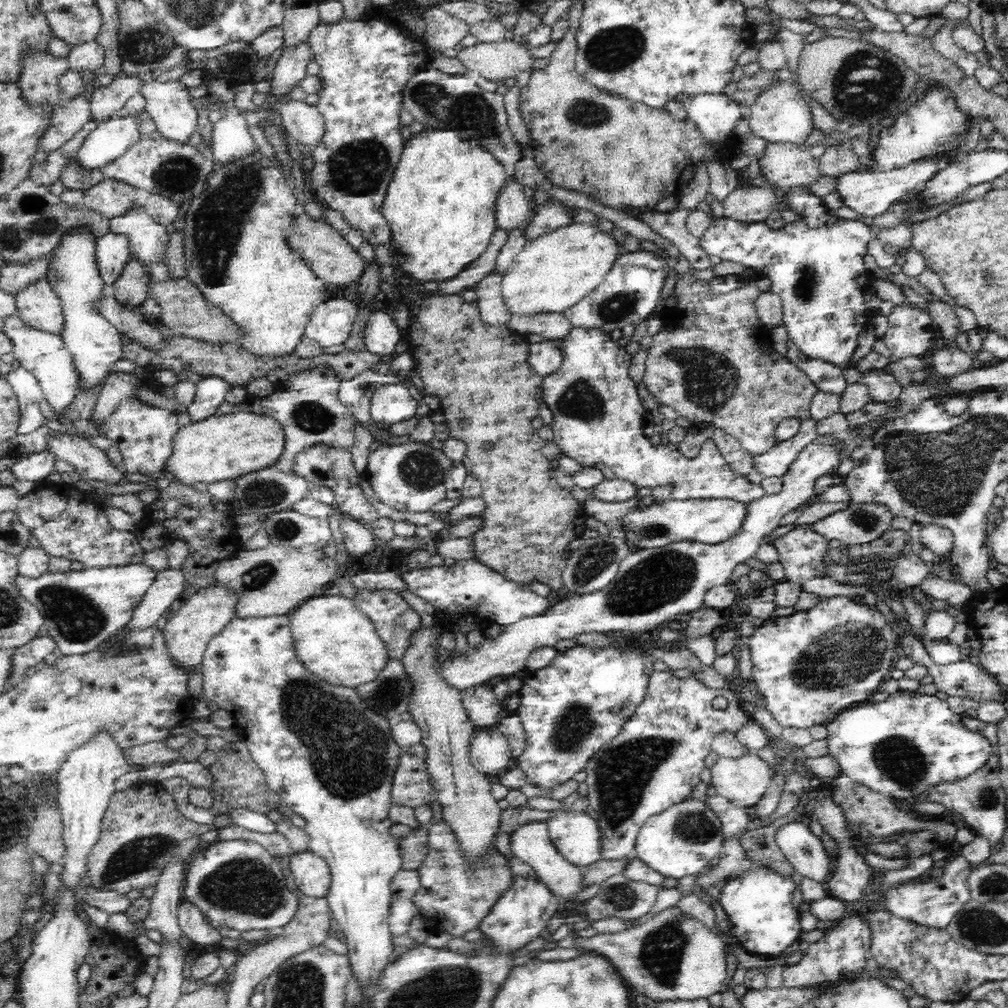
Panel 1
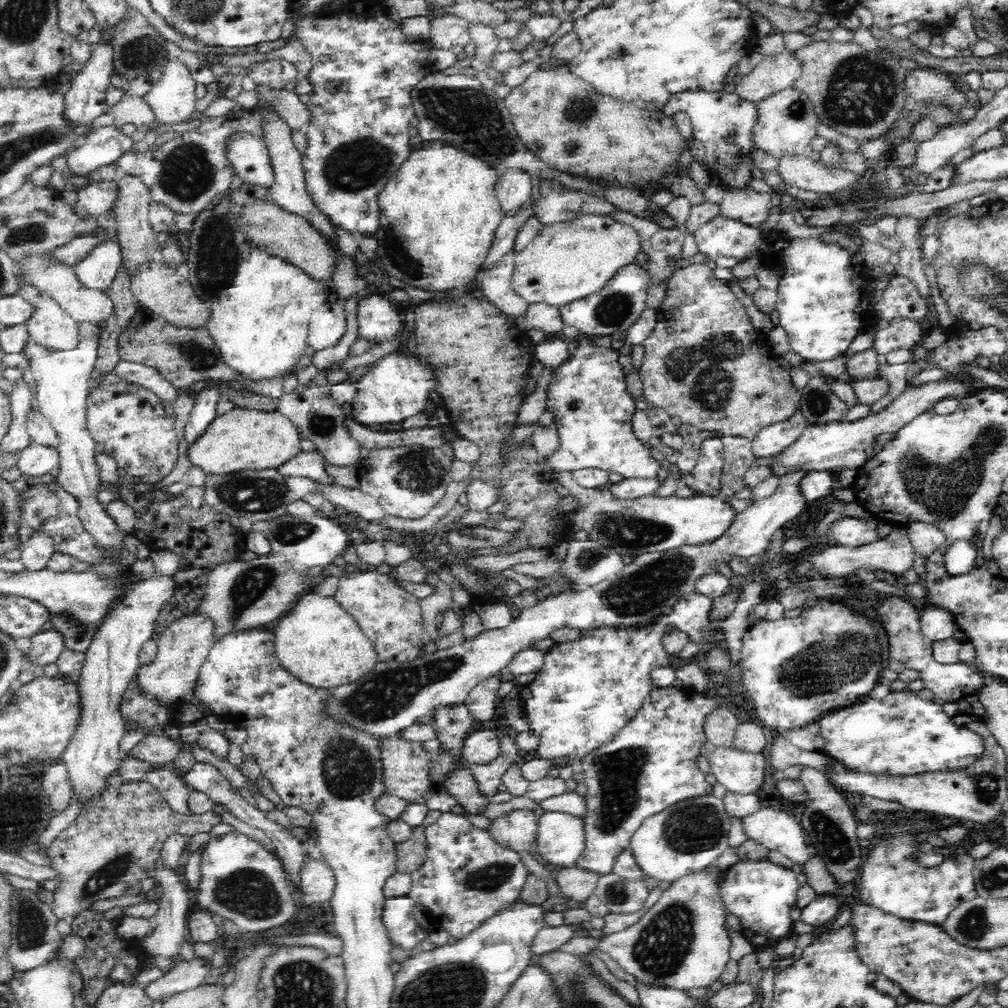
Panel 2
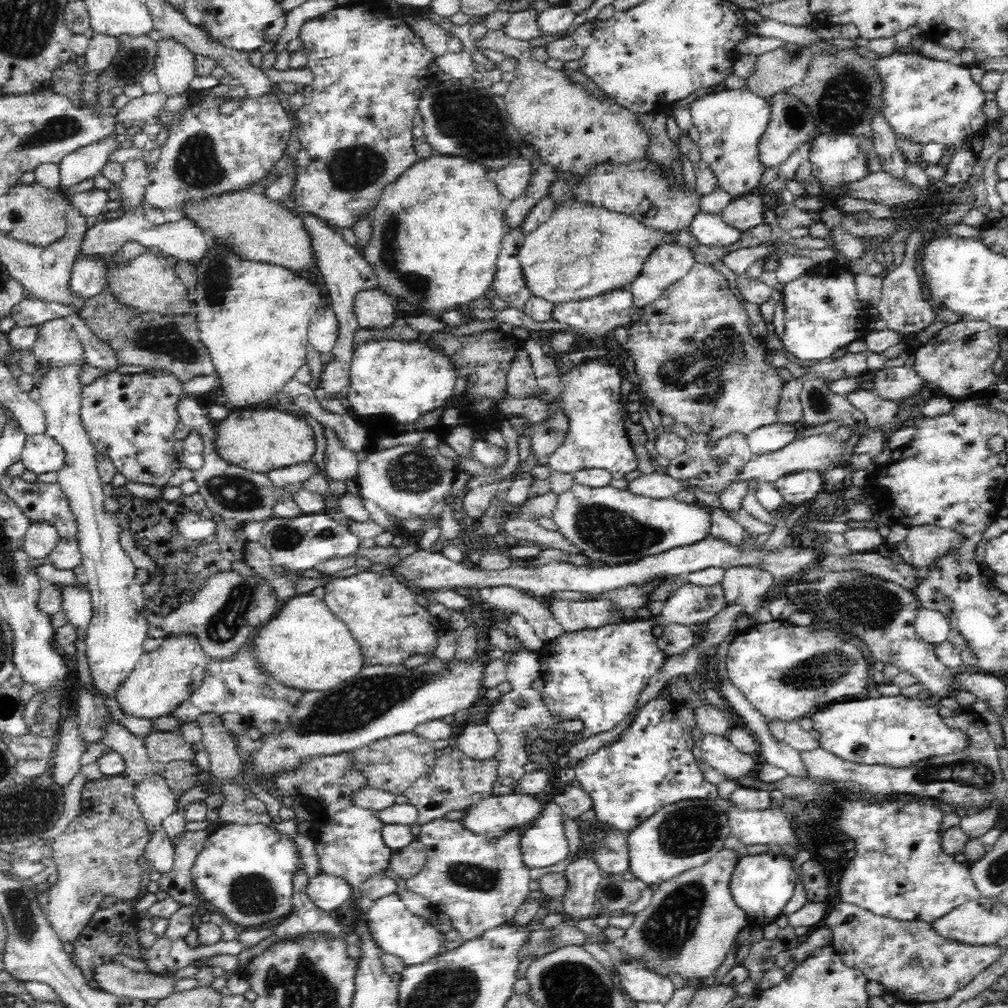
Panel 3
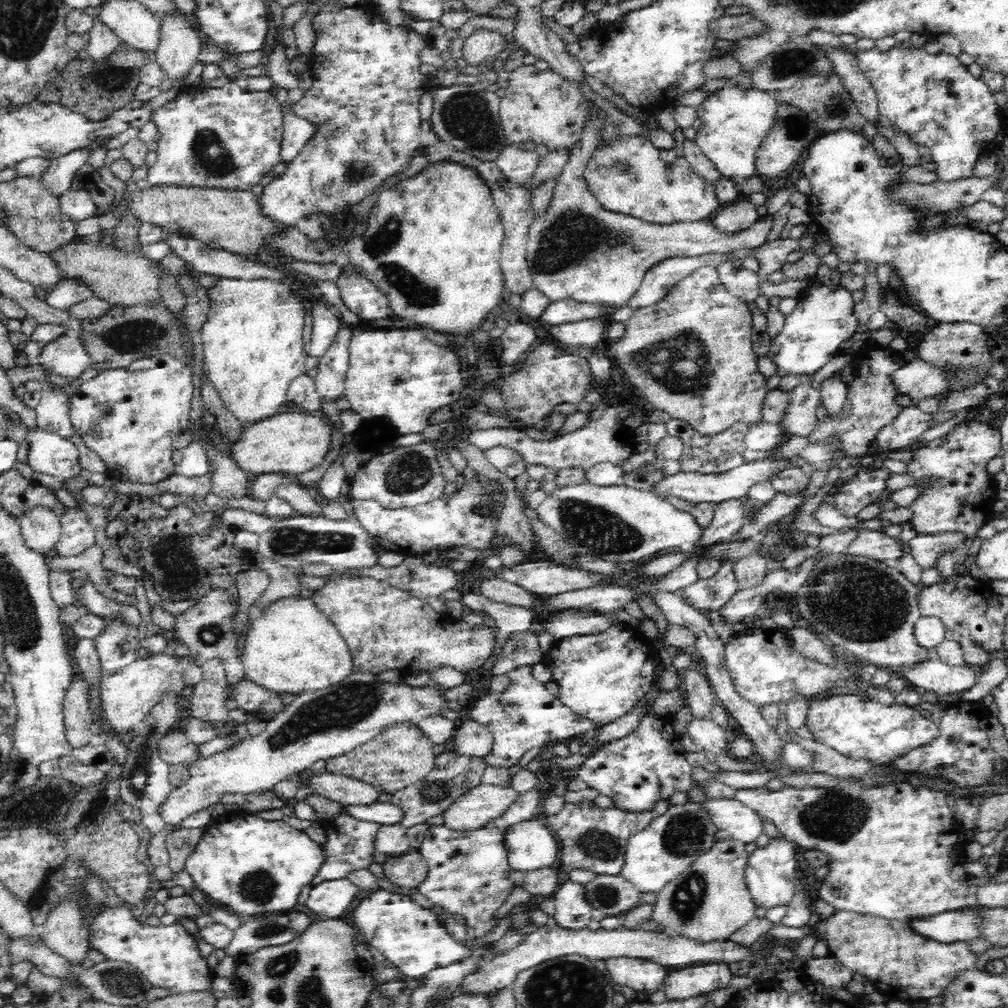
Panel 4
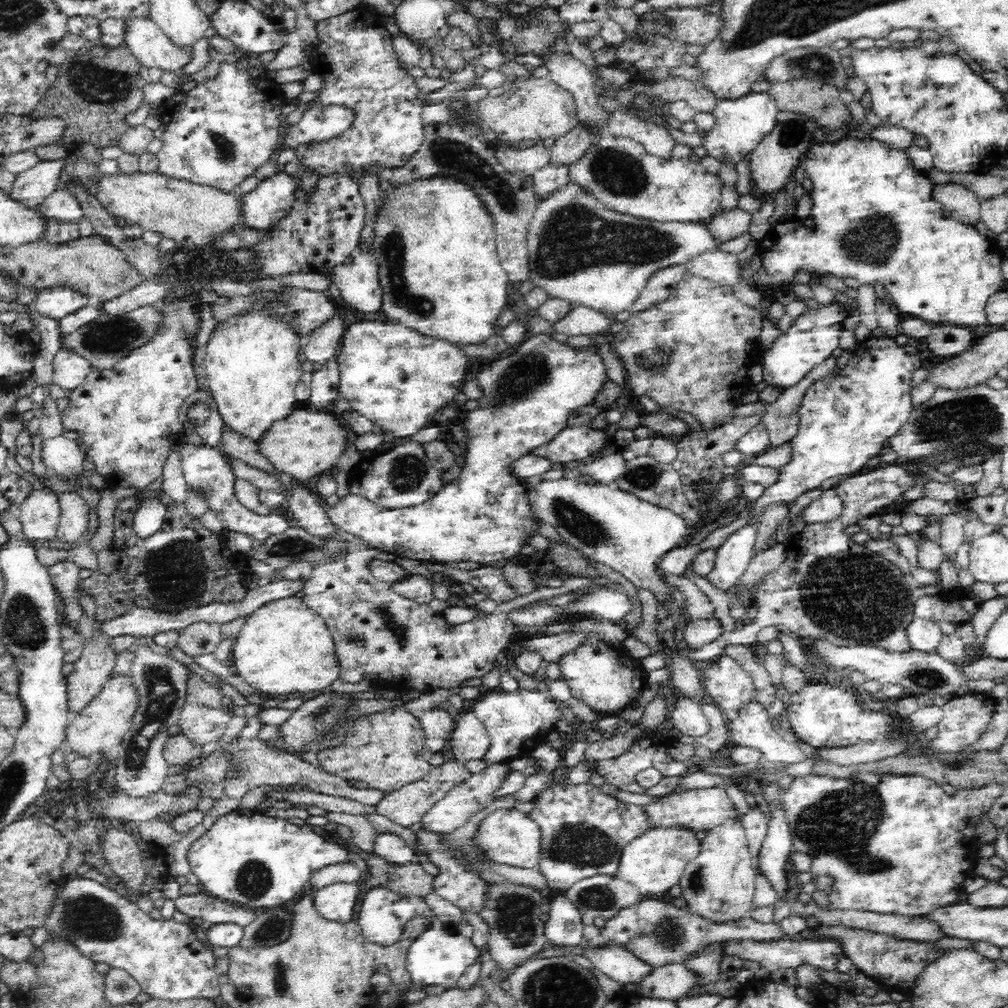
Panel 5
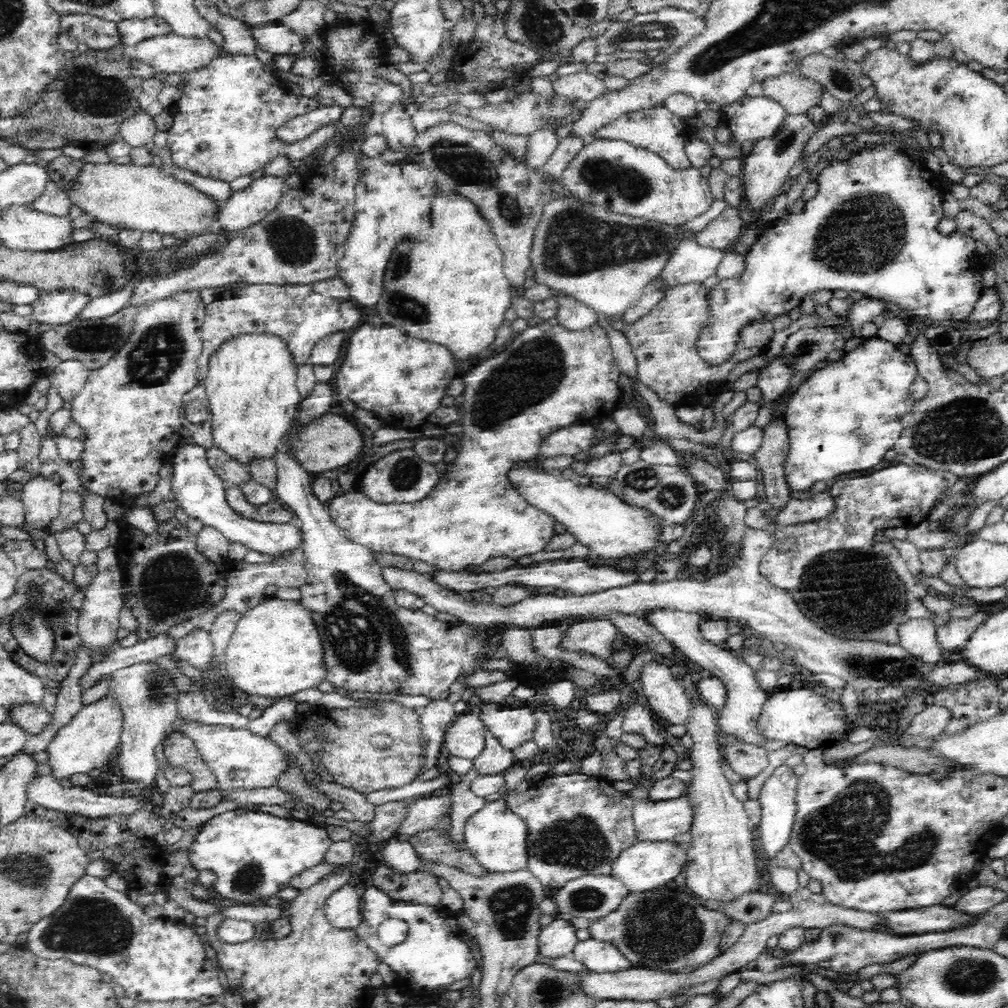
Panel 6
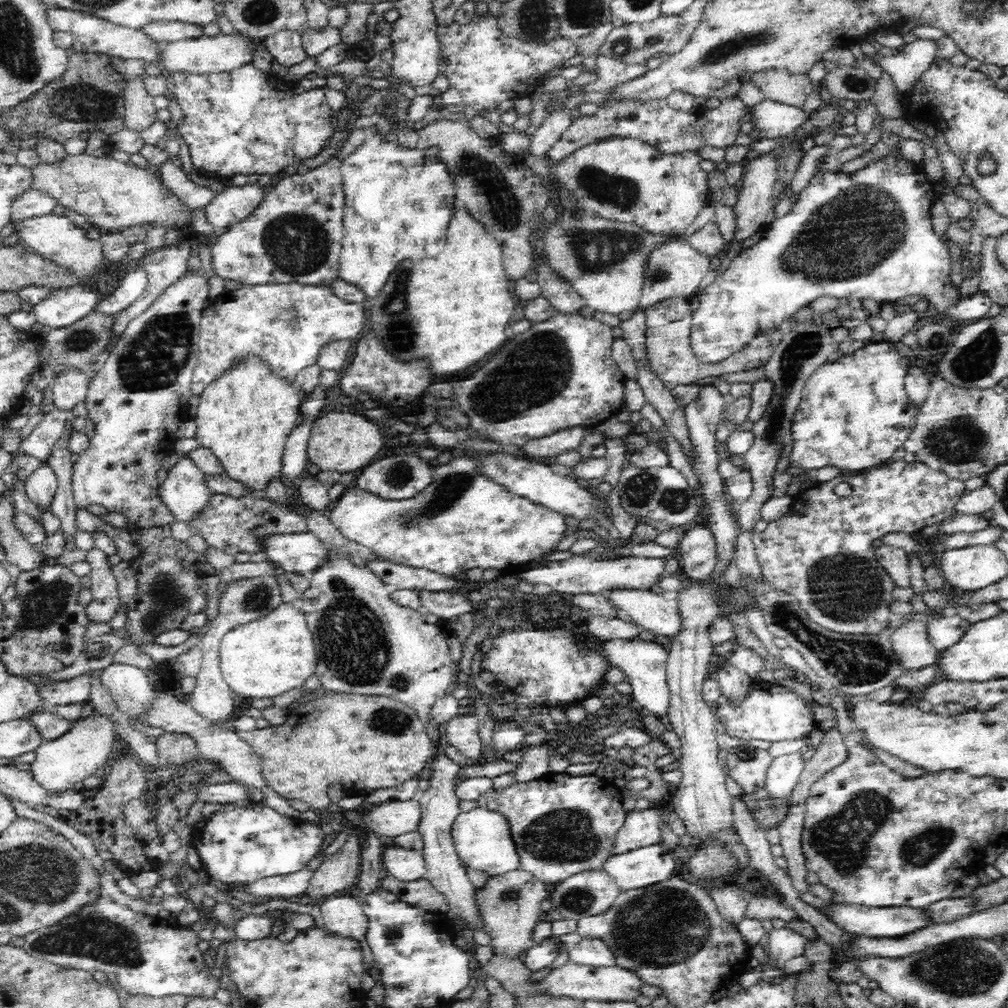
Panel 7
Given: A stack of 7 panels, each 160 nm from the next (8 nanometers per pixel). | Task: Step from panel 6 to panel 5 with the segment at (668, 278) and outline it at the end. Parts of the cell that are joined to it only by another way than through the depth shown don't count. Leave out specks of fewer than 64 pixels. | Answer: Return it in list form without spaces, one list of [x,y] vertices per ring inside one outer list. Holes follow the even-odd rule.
[[[719,248],[698,253],[683,262],[685,274],[707,278],[719,285],[732,286],[741,283],[737,275],[736,254],[721,251]]]

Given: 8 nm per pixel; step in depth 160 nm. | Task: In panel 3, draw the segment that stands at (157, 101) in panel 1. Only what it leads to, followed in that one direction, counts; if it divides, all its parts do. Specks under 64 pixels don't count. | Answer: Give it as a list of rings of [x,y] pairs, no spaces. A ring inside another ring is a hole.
[[[172,37],[160,38],[156,42],[156,60],[153,71],[158,75],[159,90],[170,96],[180,95],[190,90],[190,82],[196,78],[196,54],[191,52],[182,42]]]

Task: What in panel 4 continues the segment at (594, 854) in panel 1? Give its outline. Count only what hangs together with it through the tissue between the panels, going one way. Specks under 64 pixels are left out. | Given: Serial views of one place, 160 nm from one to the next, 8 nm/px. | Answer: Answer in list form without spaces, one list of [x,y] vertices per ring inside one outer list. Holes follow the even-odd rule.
[[[532,818],[503,830],[503,843],[510,869],[521,872],[554,867],[559,846],[543,820]]]

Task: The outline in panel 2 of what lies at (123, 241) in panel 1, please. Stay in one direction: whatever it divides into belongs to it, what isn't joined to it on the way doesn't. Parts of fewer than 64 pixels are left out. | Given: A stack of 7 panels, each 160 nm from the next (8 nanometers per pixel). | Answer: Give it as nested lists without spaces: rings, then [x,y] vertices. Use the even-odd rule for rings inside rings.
[[[113,239],[100,244],[73,267],[77,279],[86,288],[105,292],[112,284],[122,260],[120,245]]]

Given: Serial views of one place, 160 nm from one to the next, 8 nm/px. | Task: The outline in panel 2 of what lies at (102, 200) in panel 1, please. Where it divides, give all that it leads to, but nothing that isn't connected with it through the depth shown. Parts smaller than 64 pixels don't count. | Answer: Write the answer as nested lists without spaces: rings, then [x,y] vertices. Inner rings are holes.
[[[117,181],[90,182],[86,188],[77,189],[78,200],[89,215],[99,217],[107,210],[113,209],[117,196]]]

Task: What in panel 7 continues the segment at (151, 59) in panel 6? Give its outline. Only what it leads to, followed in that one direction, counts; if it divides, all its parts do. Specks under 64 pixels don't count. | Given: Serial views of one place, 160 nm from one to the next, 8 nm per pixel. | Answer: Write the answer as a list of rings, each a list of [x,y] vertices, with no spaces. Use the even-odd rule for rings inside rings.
[[[226,31],[213,37],[204,35],[196,39],[163,44],[163,62],[160,63],[162,68],[187,73],[234,72],[238,68],[244,68],[246,64],[255,64],[257,49],[263,44],[262,39]]]

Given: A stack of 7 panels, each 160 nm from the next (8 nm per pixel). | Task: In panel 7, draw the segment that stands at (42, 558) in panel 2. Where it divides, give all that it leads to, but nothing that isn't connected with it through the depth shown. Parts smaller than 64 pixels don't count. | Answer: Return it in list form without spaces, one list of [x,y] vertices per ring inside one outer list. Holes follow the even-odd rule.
[[[45,461],[24,482],[25,492],[35,505],[51,505],[57,489],[57,475]]]

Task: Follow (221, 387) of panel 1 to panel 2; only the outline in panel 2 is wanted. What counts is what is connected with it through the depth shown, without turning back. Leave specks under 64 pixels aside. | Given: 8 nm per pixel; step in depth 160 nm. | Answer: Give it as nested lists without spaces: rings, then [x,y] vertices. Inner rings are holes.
[[[205,387],[196,394],[196,405],[190,414],[183,437],[189,448],[196,444],[196,440],[200,439],[204,432],[207,432],[210,424],[217,418],[216,406],[221,397],[218,389],[212,387]]]

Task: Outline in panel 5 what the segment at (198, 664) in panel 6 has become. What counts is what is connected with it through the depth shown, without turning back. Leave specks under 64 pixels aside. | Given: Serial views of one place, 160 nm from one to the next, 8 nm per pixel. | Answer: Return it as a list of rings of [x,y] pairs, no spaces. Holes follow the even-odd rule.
[[[196,622],[180,631],[177,642],[178,648],[194,658],[213,653],[221,642],[219,624],[208,624],[207,622]]]

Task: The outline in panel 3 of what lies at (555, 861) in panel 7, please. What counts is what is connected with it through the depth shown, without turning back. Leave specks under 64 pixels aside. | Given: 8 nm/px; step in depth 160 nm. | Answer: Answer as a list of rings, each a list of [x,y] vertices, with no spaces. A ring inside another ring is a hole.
[[[603,820],[590,822],[580,833],[582,855],[594,861],[594,865],[608,875],[621,876],[629,869],[628,829],[612,827]]]

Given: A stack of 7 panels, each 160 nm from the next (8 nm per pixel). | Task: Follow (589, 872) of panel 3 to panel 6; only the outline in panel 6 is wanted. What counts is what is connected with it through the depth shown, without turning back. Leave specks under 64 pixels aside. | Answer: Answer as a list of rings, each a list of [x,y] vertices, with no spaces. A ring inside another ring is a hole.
[[[555,917],[542,927],[538,938],[538,958],[562,958],[571,955],[576,944],[576,929],[571,921]]]

